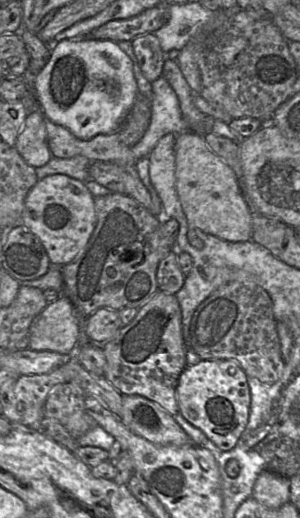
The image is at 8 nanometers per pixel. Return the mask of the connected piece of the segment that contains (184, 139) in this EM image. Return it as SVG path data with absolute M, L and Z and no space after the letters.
M185 130L176 135L176 190L190 227L229 242L251 240L252 214L234 171L206 144L204 135Z

